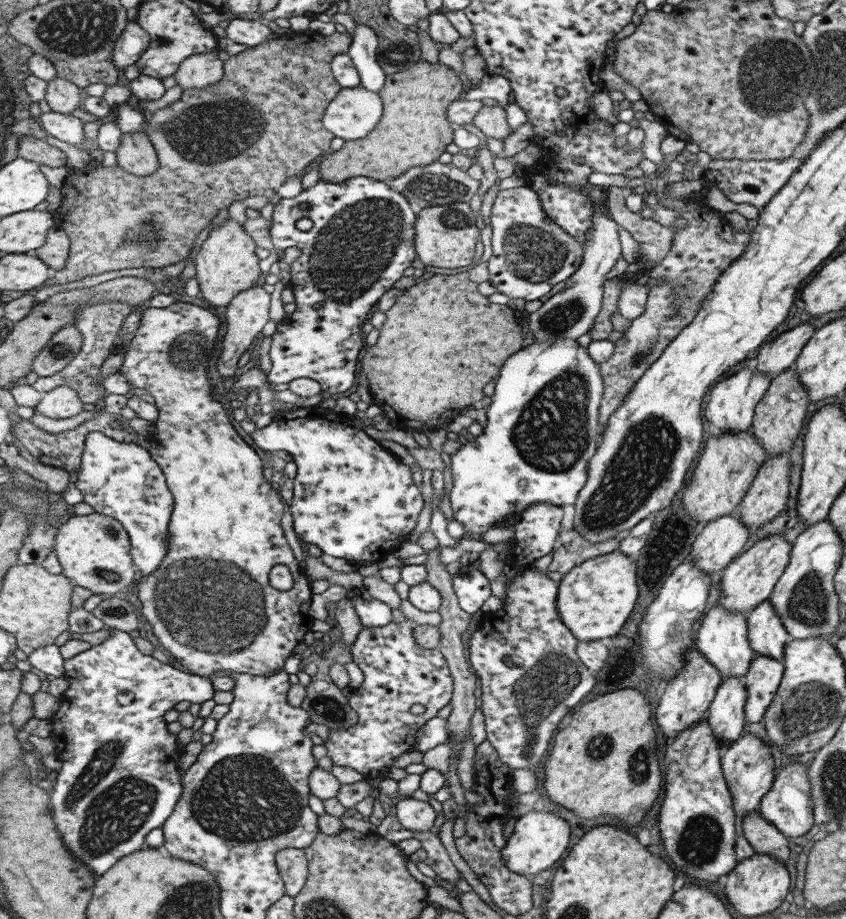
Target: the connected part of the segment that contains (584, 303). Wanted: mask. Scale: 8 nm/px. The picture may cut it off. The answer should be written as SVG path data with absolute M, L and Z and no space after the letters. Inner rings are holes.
M601 186L577 188L581 191L592 205L591 226L584 232L584 237L580 241L583 252L579 268L567 278L565 288L553 294L548 300L541 304L535 312L529 314L529 332L533 336L533 342L553 342L553 340L577 340L581 334L590 330L593 320L599 314L602 306L603 283L607 274L616 260L622 258L620 253L620 242L618 241L618 230L620 226L604 215L602 204L606 202L606 189Z

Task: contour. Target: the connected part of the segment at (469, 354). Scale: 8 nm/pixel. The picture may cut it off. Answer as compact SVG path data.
M467 272L434 274L407 288L385 312L377 342L363 350L358 359L357 369L366 374L372 403L397 429L432 434L445 428L464 407L481 400L483 386L498 377L507 356L521 349L521 312L489 302L487 297L479 295L477 284L470 282L467 276Z

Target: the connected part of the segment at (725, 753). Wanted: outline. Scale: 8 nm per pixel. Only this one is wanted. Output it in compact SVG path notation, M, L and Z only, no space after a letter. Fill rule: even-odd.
M747 732L742 733L735 742L723 747L720 758L721 772L732 798L735 817L743 818L752 810L757 809L762 796L772 786L777 769L774 767L770 752L771 748L763 739Z

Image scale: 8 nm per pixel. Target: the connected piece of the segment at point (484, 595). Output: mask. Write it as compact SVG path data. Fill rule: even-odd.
M461 569L451 582L460 609L469 615L491 596L488 580L479 569Z

